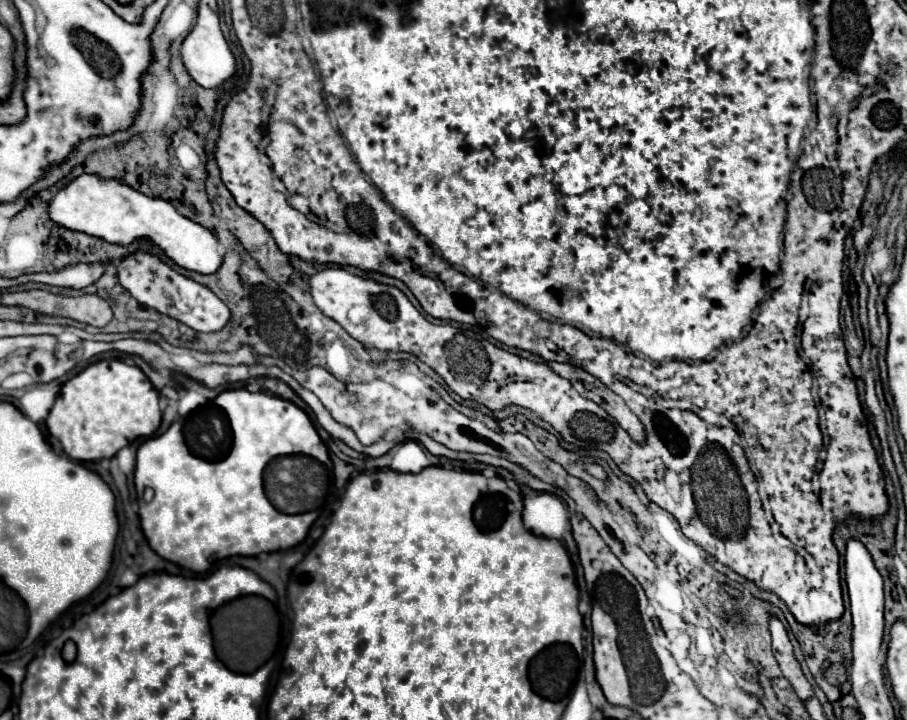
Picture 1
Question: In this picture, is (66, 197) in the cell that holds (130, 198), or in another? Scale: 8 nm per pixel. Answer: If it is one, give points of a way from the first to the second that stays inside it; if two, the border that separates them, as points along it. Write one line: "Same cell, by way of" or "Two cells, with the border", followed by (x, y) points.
Same cell, by way of (118, 190), (87, 202)

